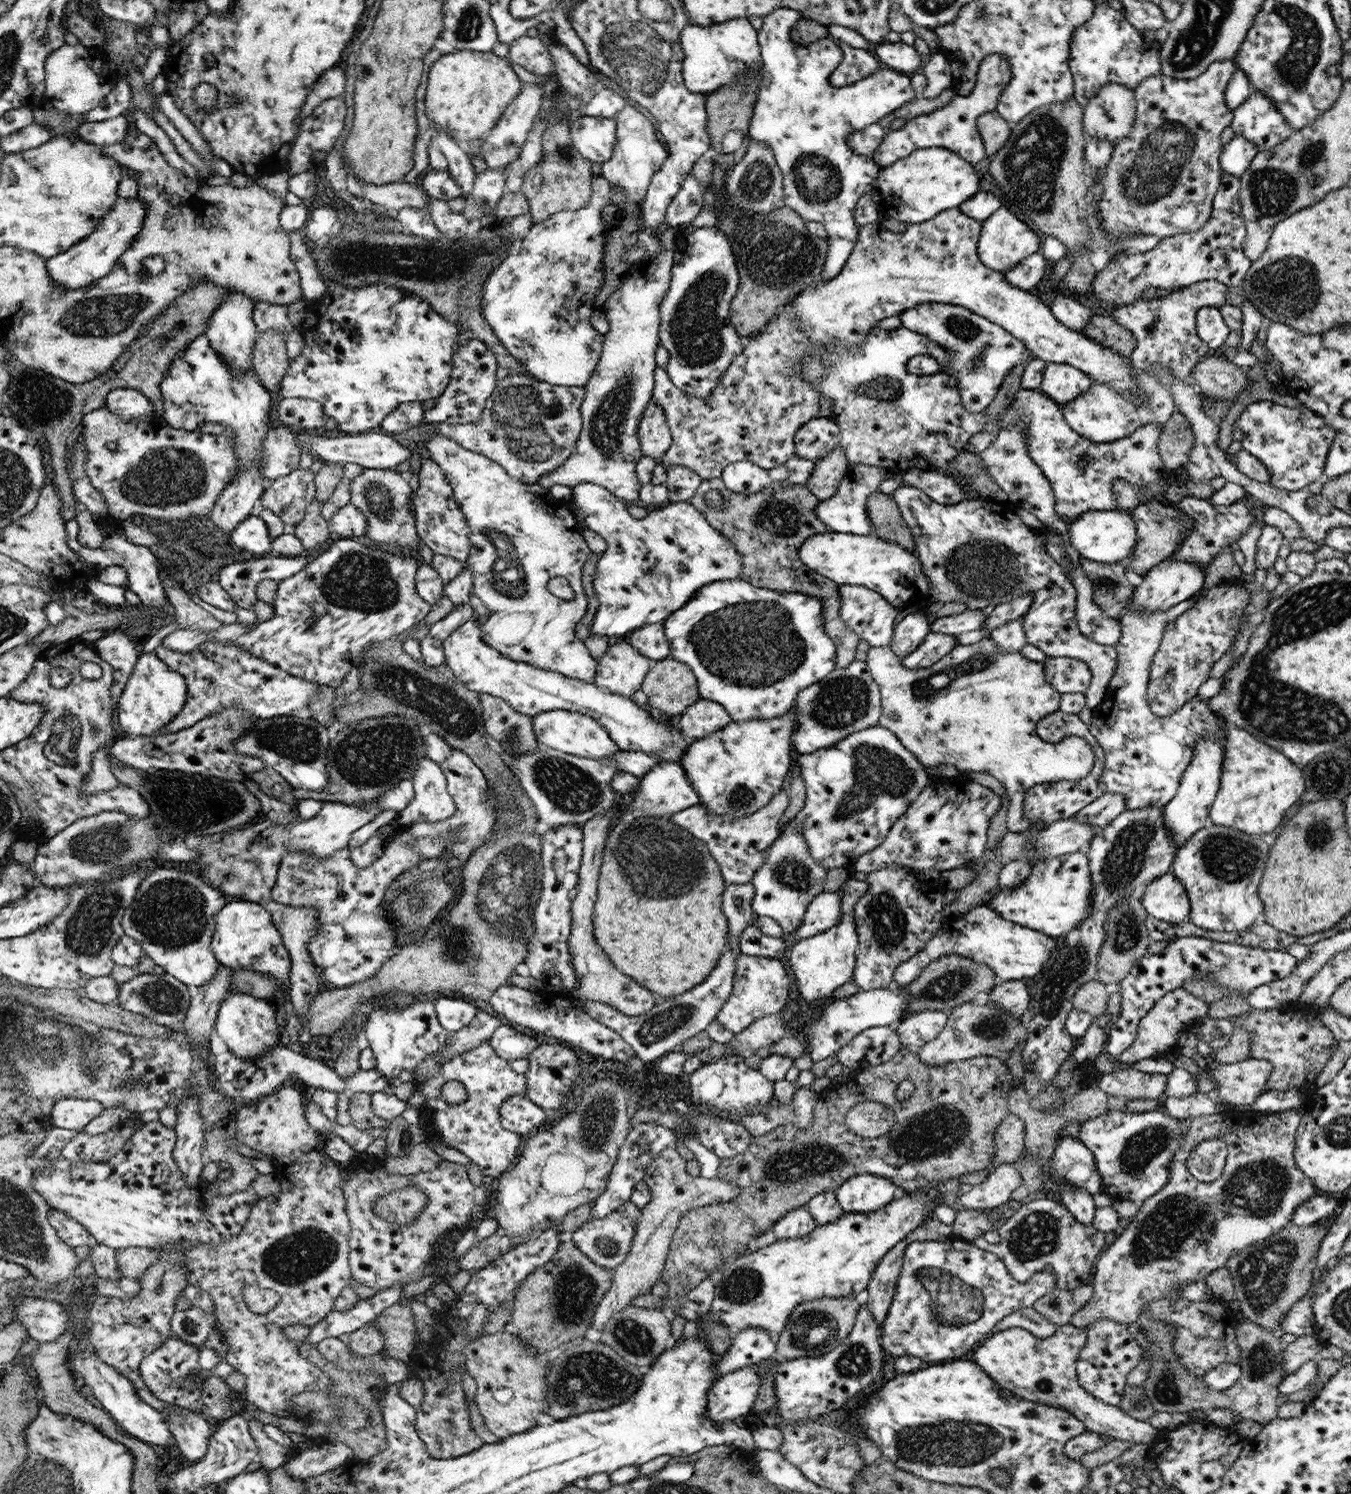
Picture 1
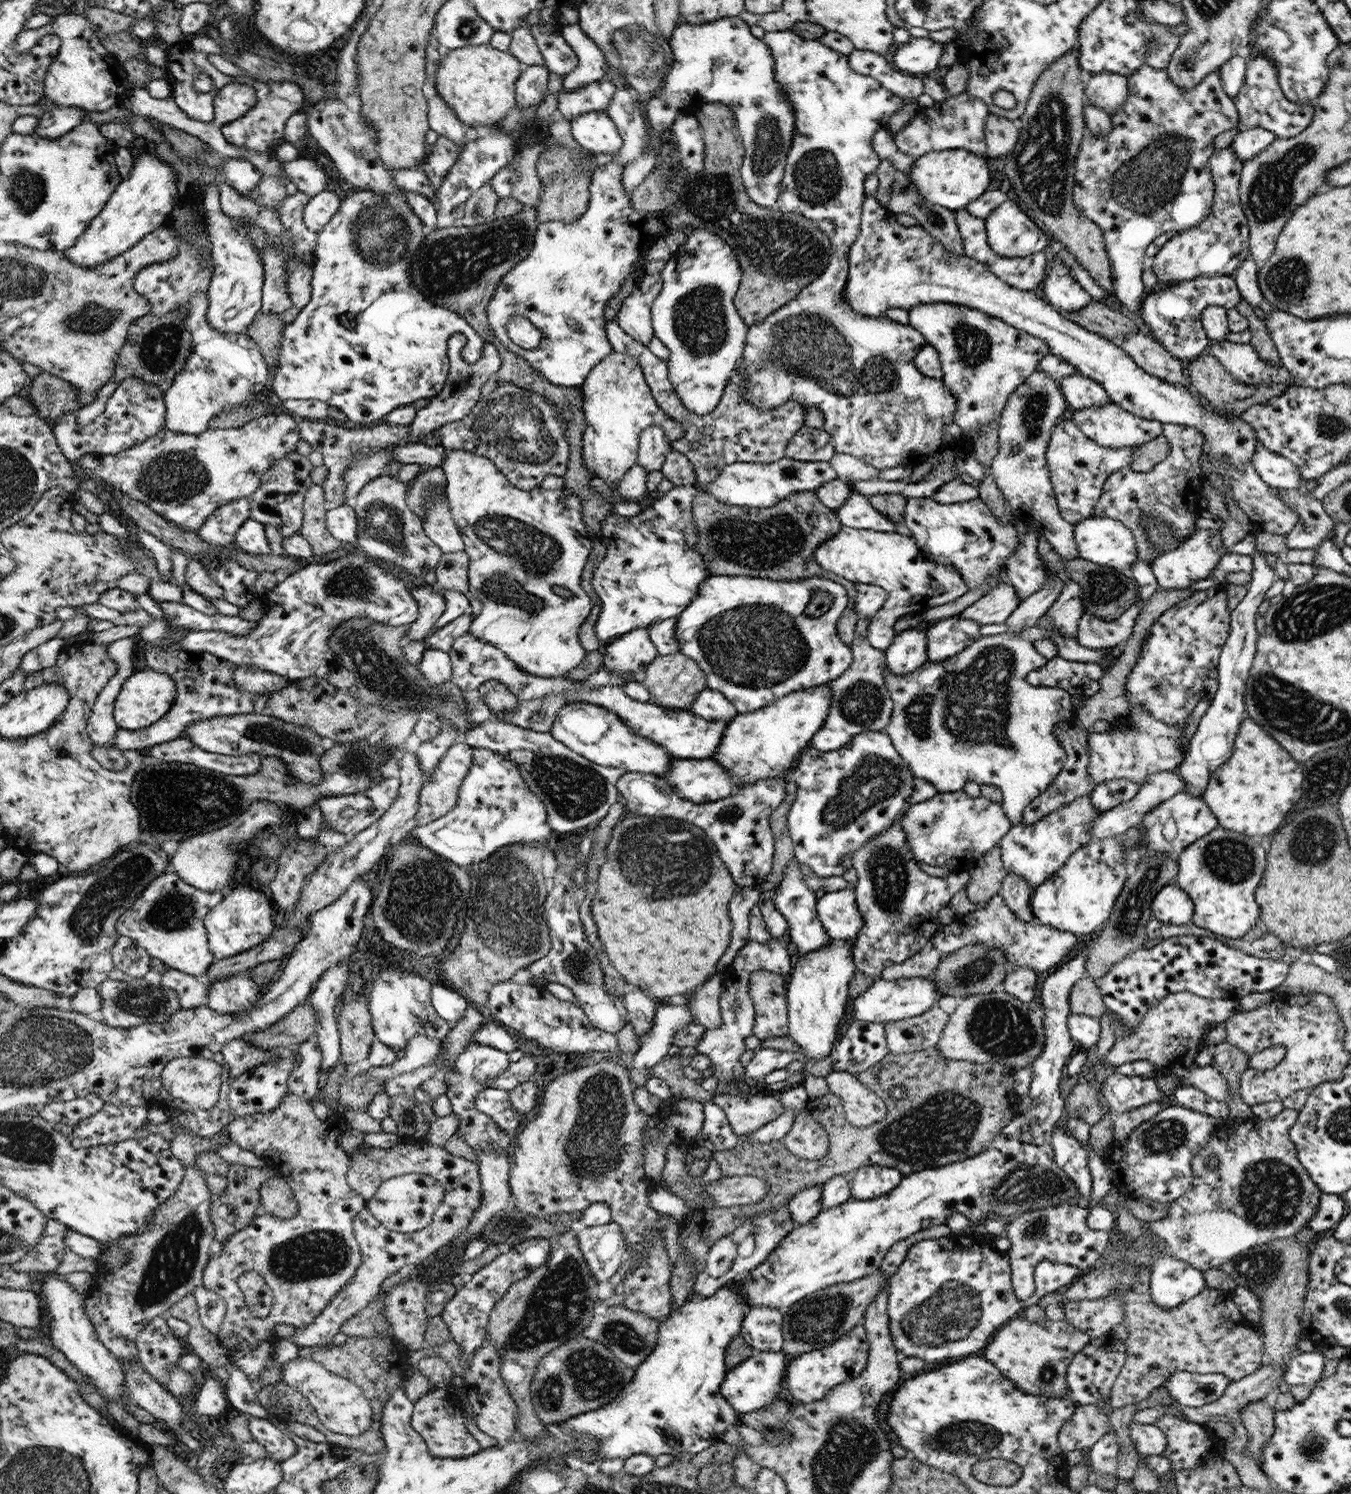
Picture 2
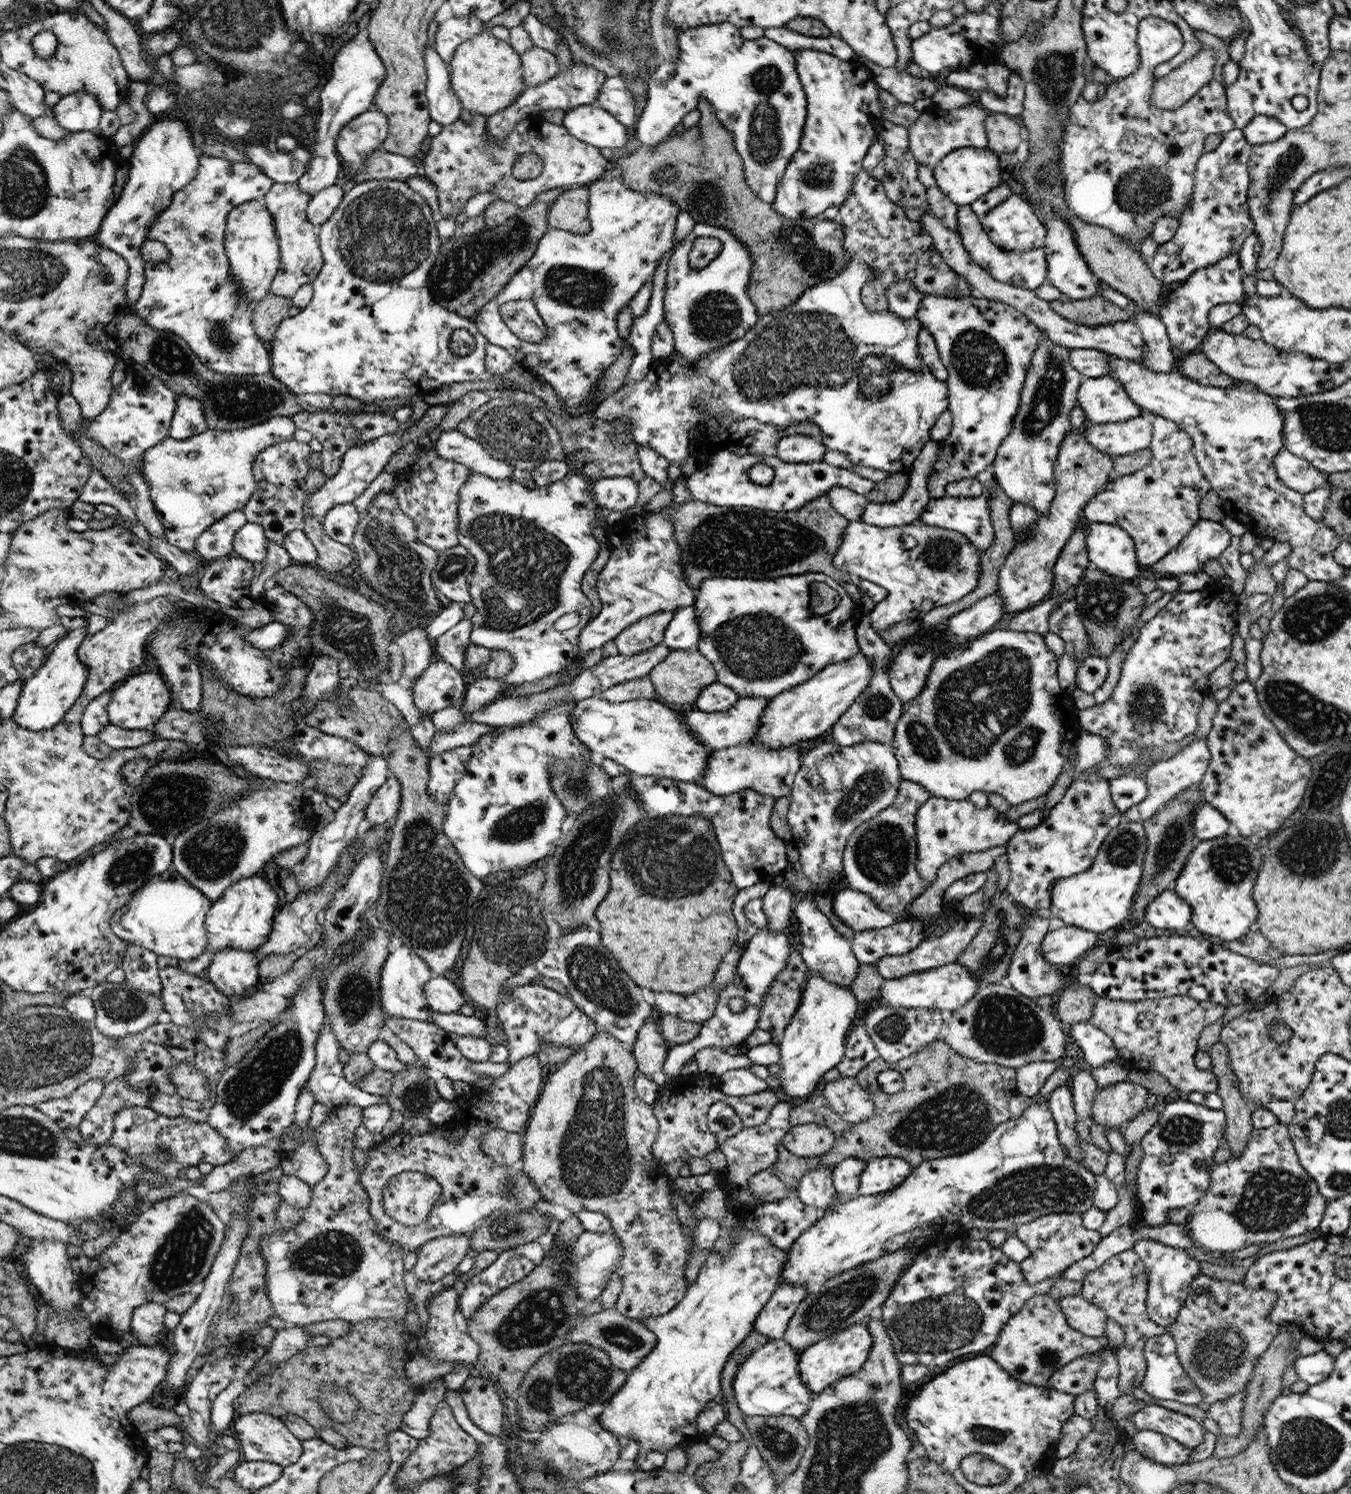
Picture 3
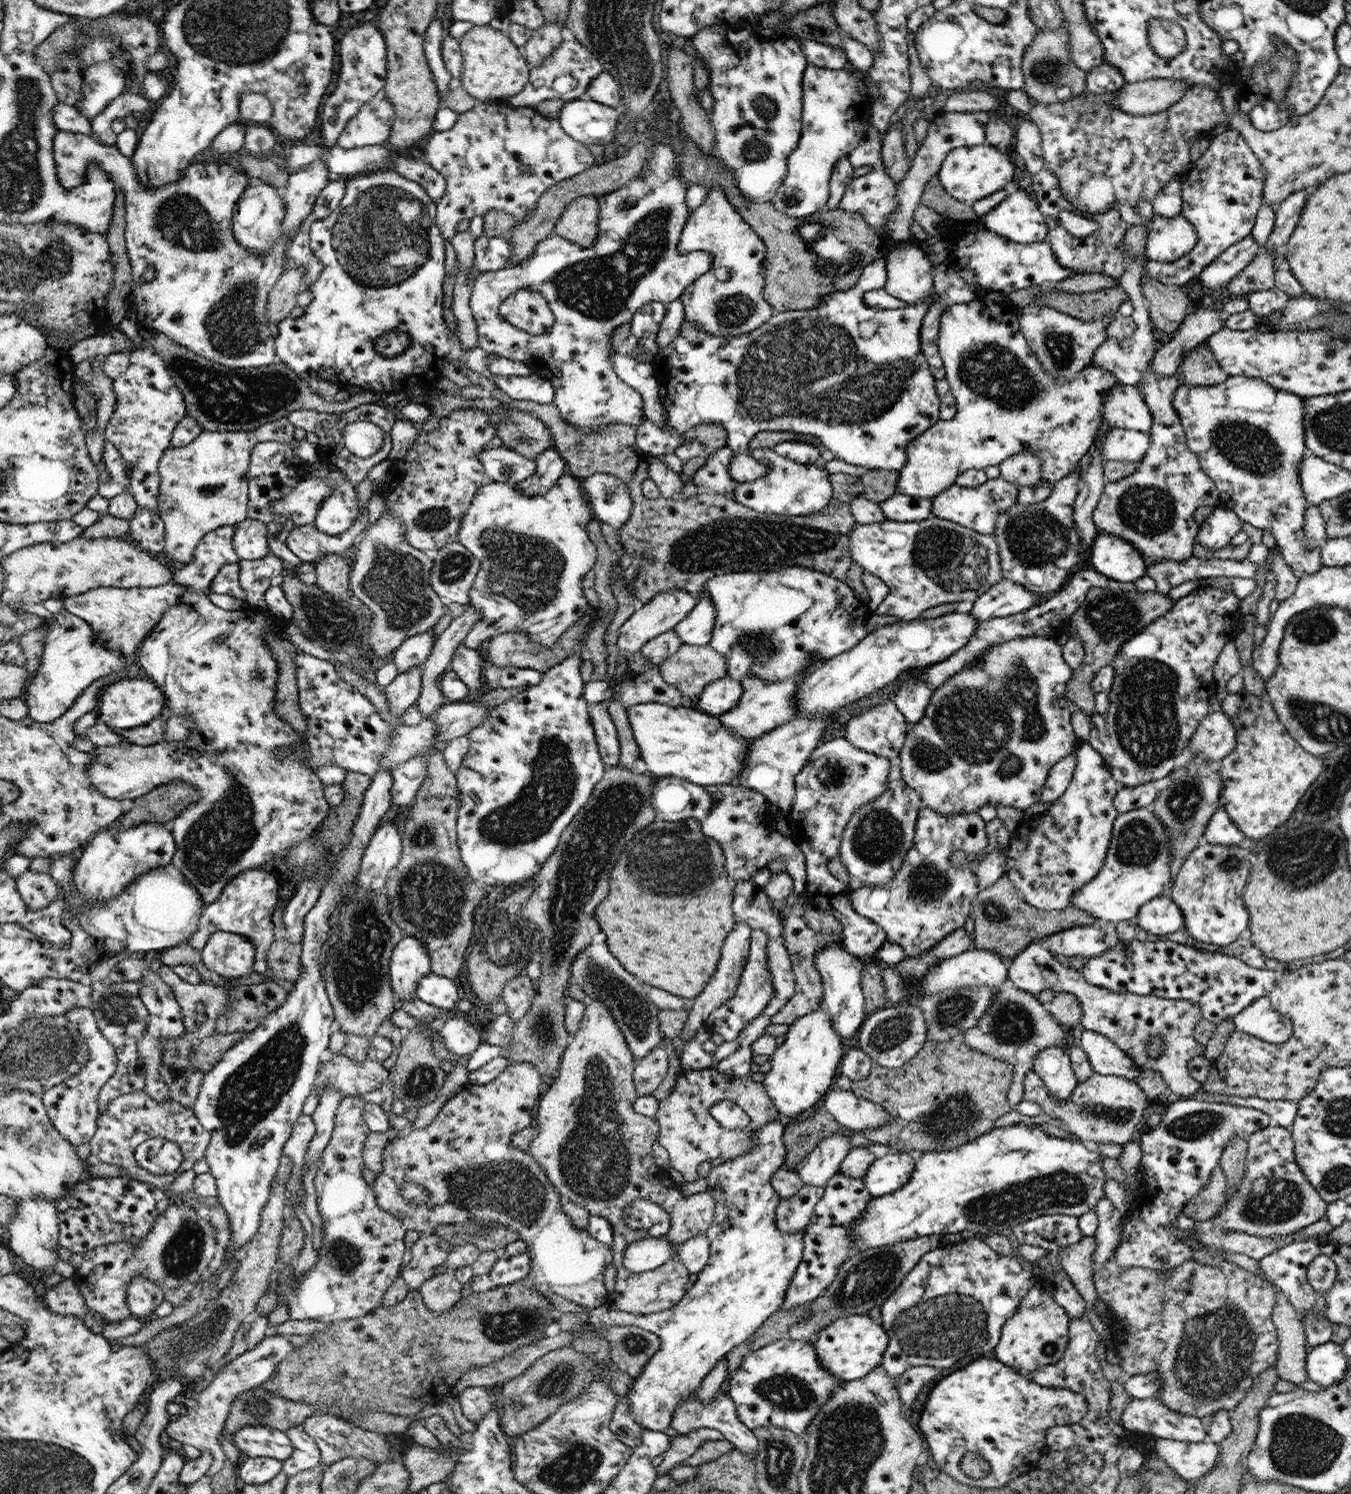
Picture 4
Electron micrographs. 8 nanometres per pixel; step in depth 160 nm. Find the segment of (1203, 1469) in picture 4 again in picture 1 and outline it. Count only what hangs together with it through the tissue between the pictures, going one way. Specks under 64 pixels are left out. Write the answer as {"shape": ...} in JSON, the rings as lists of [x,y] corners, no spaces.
{"shape":[[[1074,1325],[1058,1326],[1055,1333],[1040,1339],[1028,1330],[1012,1327],[988,1336],[974,1352],[974,1362],[1000,1387],[1011,1390],[1016,1396],[1060,1408],[1073,1414],[1086,1431],[1106,1434],[1110,1439],[1127,1440],[1147,1449],[1163,1434],[1148,1421],[1132,1418],[1120,1407],[1095,1399],[1077,1377],[1076,1363],[1080,1349],[1087,1341],[1085,1329]]]}

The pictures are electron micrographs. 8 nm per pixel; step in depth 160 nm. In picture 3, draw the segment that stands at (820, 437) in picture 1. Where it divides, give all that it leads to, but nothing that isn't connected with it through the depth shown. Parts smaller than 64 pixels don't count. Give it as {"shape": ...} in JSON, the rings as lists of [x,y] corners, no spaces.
{"shape":[[[806,435],[781,437],[777,444],[777,457],[790,463],[822,461],[827,451],[822,439]]]}

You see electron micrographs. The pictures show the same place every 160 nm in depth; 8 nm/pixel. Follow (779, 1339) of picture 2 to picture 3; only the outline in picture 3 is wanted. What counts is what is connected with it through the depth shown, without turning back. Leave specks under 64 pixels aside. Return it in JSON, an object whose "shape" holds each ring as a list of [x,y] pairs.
{"shape":[[[793,1284],[778,1286],[758,1316],[754,1330],[764,1336],[769,1336],[772,1341],[782,1339],[798,1306],[808,1294],[810,1290],[801,1284],[799,1286],[793,1286]]]}

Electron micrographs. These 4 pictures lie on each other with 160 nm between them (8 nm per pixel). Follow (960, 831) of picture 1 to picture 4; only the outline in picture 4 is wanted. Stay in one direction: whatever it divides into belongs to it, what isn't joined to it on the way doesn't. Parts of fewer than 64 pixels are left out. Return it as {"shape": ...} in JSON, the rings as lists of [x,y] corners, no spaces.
{"shape":[[[923,806],[916,821],[913,847],[907,852],[901,869],[895,872],[889,883],[863,886],[849,891],[848,898],[852,902],[852,908],[880,926],[888,935],[887,940],[901,946],[906,957],[914,958],[924,955],[948,934],[962,929],[966,918],[971,914],[973,899],[979,891],[977,875],[972,868],[954,867],[951,863],[951,856],[957,851],[962,851],[967,855],[979,855],[979,852],[988,844],[986,823],[977,812],[941,815],[930,807]]]}

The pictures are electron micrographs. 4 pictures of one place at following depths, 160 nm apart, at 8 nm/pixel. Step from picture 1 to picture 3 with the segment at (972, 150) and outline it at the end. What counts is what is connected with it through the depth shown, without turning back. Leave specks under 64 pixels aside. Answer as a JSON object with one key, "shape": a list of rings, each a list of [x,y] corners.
{"shape":[[[933,104],[921,112],[920,118],[912,126],[907,128],[910,136],[910,151],[918,164],[933,168],[954,150],[960,148],[987,148],[987,135],[985,132],[985,121],[990,115],[978,104],[944,110]]]}

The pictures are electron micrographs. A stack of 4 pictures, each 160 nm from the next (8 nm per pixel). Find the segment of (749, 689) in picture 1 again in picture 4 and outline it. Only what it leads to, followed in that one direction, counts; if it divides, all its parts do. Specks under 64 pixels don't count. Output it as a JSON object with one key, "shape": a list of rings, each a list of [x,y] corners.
{"shape":[[[789,567],[782,568],[782,570],[776,572],[730,572],[730,574],[716,576],[707,582],[705,584],[704,594],[710,598],[716,610],[716,626],[712,632],[712,639],[710,639],[709,645],[722,653],[722,656],[725,656],[728,663],[728,677],[739,682],[744,680],[745,676],[764,677],[766,681],[794,678],[794,676],[809,664],[807,660],[810,659],[810,654],[814,655],[815,653],[818,656],[817,660],[821,664],[834,656],[841,655],[843,652],[856,647],[868,635],[865,627],[871,613],[868,603],[856,598],[854,592],[844,582],[840,582],[838,578],[830,577],[830,575],[826,575],[824,572],[816,569]]]}

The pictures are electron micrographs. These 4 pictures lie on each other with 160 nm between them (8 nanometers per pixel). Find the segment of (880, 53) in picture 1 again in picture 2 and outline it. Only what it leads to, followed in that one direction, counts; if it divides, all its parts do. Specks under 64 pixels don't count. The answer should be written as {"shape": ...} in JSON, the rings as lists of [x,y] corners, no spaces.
{"shape":[[[911,37],[911,39],[897,46],[892,62],[894,62],[896,69],[902,71],[904,74],[923,75],[939,68],[938,61],[942,56],[942,48],[944,43],[932,41],[928,37]]]}

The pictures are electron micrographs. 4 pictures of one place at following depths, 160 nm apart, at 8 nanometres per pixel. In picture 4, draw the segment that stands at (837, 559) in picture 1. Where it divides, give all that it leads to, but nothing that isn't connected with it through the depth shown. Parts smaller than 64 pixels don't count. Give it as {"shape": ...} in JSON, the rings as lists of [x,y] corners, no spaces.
{"shape":[[[931,516],[920,522],[898,522],[886,520],[872,524],[856,524],[850,534],[850,546],[853,560],[865,572],[880,577],[889,588],[889,596],[878,605],[878,615],[893,616],[899,621],[914,621],[922,612],[941,604],[964,601],[976,602],[992,586],[1002,580],[1002,565],[998,545],[990,534],[974,532],[950,520]]]}

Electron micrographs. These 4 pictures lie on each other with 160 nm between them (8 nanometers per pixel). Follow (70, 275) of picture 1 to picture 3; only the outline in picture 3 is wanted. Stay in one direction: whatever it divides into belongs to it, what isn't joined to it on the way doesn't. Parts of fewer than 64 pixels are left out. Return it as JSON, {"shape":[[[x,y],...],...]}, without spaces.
{"shape":[[[167,114],[154,119],[151,128],[142,134],[135,142],[135,148],[128,158],[128,180],[121,192],[121,197],[115,200],[112,208],[103,221],[102,228],[93,236],[104,248],[117,252],[120,256],[129,261],[128,296],[131,313],[135,302],[140,298],[142,287],[145,281],[145,260],[140,256],[142,243],[149,235],[151,224],[158,219],[164,209],[170,206],[174,195],[181,191],[189,182],[192,182],[197,175],[198,159],[194,157],[193,137],[188,131],[188,125],[184,121],[176,119],[175,116]]]}

